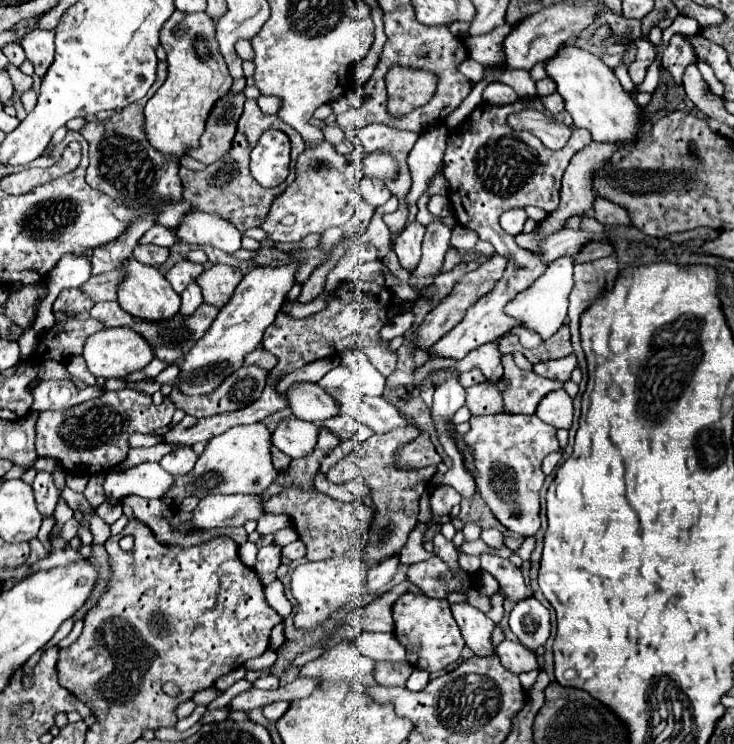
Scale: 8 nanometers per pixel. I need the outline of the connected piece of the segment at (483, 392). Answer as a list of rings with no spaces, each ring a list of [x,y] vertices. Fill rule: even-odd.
[[[479,382],[467,388],[465,406],[471,410],[473,416],[503,412],[503,400],[493,382]]]

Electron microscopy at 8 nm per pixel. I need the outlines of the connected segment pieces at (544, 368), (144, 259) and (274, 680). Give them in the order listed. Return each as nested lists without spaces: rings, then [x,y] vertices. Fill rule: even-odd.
[[[571,354],[571,356],[559,358],[559,360],[539,362],[539,364],[533,366],[533,370],[539,376],[551,378],[551,380],[559,380],[559,382],[567,382],[571,378],[571,372],[573,372],[575,366],[577,366],[577,358],[575,358],[575,354]]]
[[[137,244],[133,252],[133,258],[147,266],[159,266],[167,260],[167,256],[169,256],[169,248],[159,248],[155,244]]]
[[[273,675],[260,677],[253,682],[253,686],[263,690],[274,690],[279,687],[279,678]]]

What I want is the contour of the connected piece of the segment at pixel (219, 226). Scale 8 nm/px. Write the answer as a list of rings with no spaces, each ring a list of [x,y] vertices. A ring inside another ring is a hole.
[[[197,208],[183,216],[183,224],[177,228],[177,238],[187,244],[209,244],[227,254],[241,248],[241,232],[231,222]]]

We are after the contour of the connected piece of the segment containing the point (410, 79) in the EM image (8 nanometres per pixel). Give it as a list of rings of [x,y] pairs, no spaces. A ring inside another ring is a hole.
[[[391,68],[385,76],[387,82],[387,110],[393,116],[415,110],[417,106],[427,104],[435,92],[437,78],[431,72],[409,70],[409,68]]]

